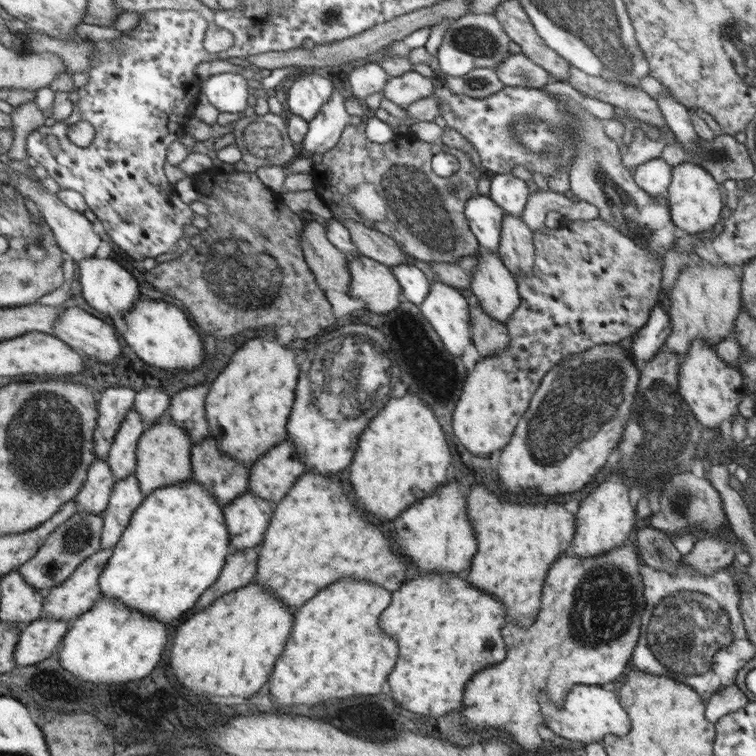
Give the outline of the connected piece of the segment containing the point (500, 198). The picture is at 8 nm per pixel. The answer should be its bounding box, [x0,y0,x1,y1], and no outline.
[488,174,530,218]

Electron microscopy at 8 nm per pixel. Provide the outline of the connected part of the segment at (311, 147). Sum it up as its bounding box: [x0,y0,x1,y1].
[302,89,351,157]

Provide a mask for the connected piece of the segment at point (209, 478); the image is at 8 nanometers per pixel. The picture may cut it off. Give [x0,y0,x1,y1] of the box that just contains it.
[193,438,249,508]

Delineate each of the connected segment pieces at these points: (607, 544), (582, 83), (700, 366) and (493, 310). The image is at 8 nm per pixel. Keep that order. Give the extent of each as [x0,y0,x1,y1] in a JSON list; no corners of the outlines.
[[572,471,636,558],[568,65,668,128],[680,340,744,428],[469,249,521,325]]

